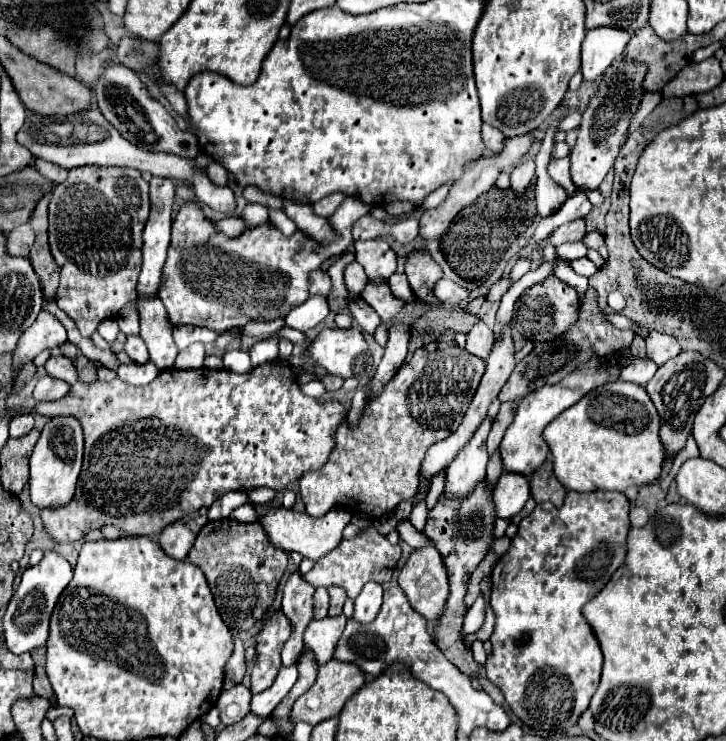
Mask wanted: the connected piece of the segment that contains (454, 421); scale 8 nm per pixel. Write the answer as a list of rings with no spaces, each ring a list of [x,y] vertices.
[[[452,347],[446,351],[438,349],[434,353],[426,349],[414,351],[412,359],[396,371],[396,375],[384,385],[384,389],[366,401],[364,413],[354,427],[350,427],[346,419],[340,423],[334,433],[334,449],[326,465],[318,471],[304,473],[304,477],[300,479],[300,497],[306,505],[306,513],[310,517],[322,517],[332,507],[346,507],[352,513],[378,521],[380,517],[386,517],[386,513],[396,509],[400,501],[412,497],[418,485],[420,461],[424,461],[428,445],[434,445],[436,441],[442,441],[456,431],[456,425],[460,425],[464,409],[468,409],[474,391],[484,375],[484,367],[486,365],[482,359],[470,355],[466,349],[460,347]]]

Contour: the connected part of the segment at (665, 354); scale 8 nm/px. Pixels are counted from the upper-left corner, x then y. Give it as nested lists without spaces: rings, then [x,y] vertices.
[[[654,331],[646,339],[646,351],[648,351],[648,357],[656,361],[656,365],[664,365],[672,357],[676,357],[682,349],[674,337],[668,337],[668,335]]]

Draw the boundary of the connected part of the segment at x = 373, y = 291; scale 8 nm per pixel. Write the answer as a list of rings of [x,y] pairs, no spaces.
[[[368,283],[360,297],[362,297],[370,307],[374,307],[374,311],[380,315],[382,321],[400,319],[400,307],[402,307],[404,303],[390,293],[388,283]]]

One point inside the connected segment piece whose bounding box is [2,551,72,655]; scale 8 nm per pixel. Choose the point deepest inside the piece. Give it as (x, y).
(26, 622)

